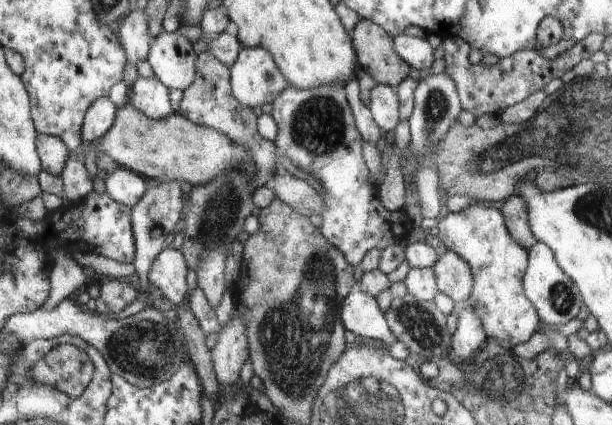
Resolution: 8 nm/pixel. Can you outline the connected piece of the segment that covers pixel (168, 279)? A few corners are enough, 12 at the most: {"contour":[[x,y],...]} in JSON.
{"contour":[[164,248],[147,275],[173,305],[187,306],[190,269]]}

